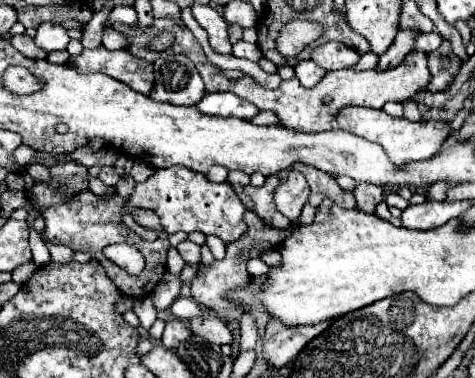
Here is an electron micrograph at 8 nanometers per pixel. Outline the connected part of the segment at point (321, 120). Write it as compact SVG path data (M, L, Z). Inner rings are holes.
M156 19L154 27L148 29L144 35L136 35L136 37L128 37L128 41L132 43L128 51L132 51L138 57L146 57L148 53L148 45L150 41L144 39L146 35L158 35L162 31L168 31L172 35L182 35L182 53L186 53L186 57L190 57L198 69L198 73L204 79L206 91L208 93L220 93L220 91L234 91L238 97L254 103L260 111L274 111L280 117L280 123L284 127L296 129L296 131L306 131L306 133L316 133L316 131L330 131L334 129L334 115L348 105L362 105L362 107L372 107L372 109L382 109L382 105L386 101L404 101L414 97L418 91L426 89L426 85L430 83L430 69L428 69L428 55L420 53L420 51L412 51L406 55L406 59L398 65L392 67L390 71L378 71L378 69L368 69L368 71L354 71L354 69L338 69L338 71L330 71L322 77L322 81L318 81L314 87L306 89L302 87L302 83L294 77L290 81L282 81L278 89L270 91L264 89L260 85L256 85L248 75L240 77L240 79L228 79L220 75L220 69L214 67L200 43L196 41L196 37L190 33L190 29L186 27L178 27L174 25L170 19Z

